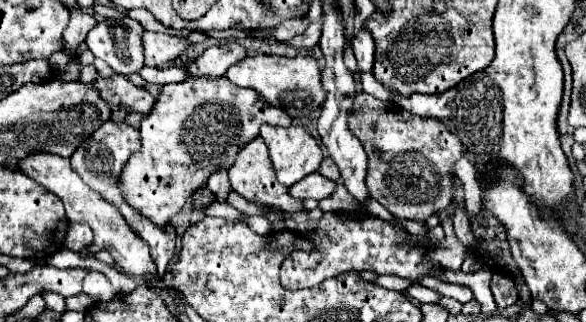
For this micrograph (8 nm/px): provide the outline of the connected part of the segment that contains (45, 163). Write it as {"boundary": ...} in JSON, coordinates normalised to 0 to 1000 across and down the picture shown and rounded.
{"boundary":[[[67,472],[67,478],[43,484],[32,503],[32,528],[39,540],[60,553],[73,584],[80,584],[84,596],[90,596],[94,609],[104,615],[104,627],[111,634],[111,658],[114,658],[118,689],[138,689],[138,696],[155,702],[162,745],[145,795],[166,789],[169,776],[183,776],[196,801],[200,826],[206,826],[210,845],[217,845],[217,851],[230,851],[230,857],[265,857],[268,851],[268,826],[254,789],[254,764],[220,708],[220,696],[213,689],[213,677],[206,671],[206,658],[196,640],[189,640],[183,621],[176,621],[166,596],[159,596],[135,553],[135,540],[121,522],[118,497],[111,497],[97,478]]]}

